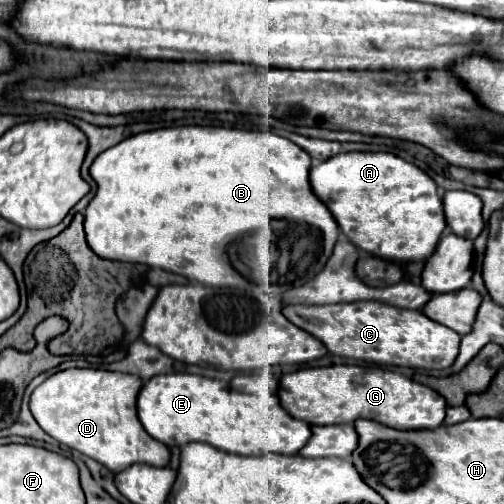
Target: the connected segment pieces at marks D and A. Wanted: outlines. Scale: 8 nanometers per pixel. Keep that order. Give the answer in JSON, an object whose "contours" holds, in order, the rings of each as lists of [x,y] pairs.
{"contours":[[[[66,369],[50,375],[30,395],[30,413],[44,433],[58,443],[102,463],[112,473],[134,463],[166,467],[170,451],[144,433],[136,417],[136,389],[140,379],[102,369]]],[[[340,153],[310,169],[316,197],[330,209],[340,231],[362,251],[384,259],[428,259],[446,227],[436,183],[416,165],[392,153]]]]}

